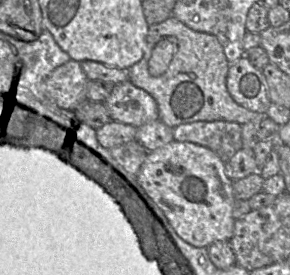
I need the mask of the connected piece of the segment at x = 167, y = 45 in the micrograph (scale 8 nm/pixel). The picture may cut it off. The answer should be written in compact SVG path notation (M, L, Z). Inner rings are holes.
M170 16L165 21L149 26L142 59L129 68L129 81L149 93L157 102L159 120L171 128L198 121L227 121L240 125L259 123L264 115L248 110L238 104L227 89L230 63L218 38L212 34L191 29Z

